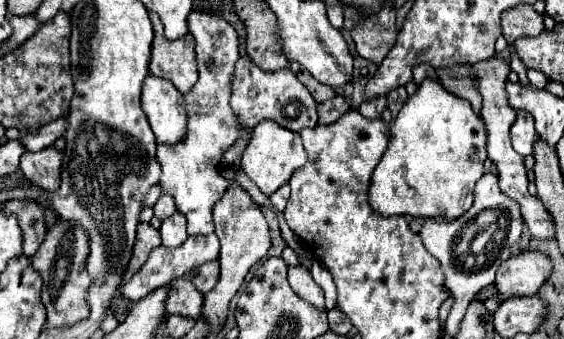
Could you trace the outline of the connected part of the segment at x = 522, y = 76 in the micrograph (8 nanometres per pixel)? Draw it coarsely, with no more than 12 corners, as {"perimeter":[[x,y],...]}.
{"perimeter":[[512,44],[510,51],[510,67],[518,73],[520,84],[530,84],[525,65],[518,57]]}

